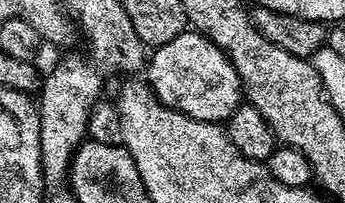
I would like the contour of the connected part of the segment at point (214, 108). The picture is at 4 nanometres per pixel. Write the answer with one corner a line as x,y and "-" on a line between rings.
185,29
174,41
155,48
147,56
146,86
164,107
181,111
203,123
220,123
241,106
242,88
234,65
207,37
195,29

